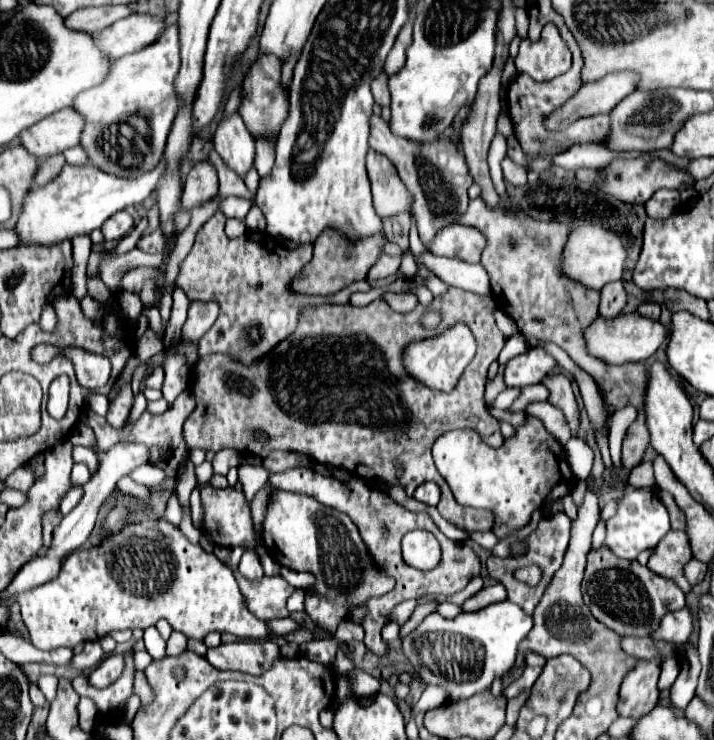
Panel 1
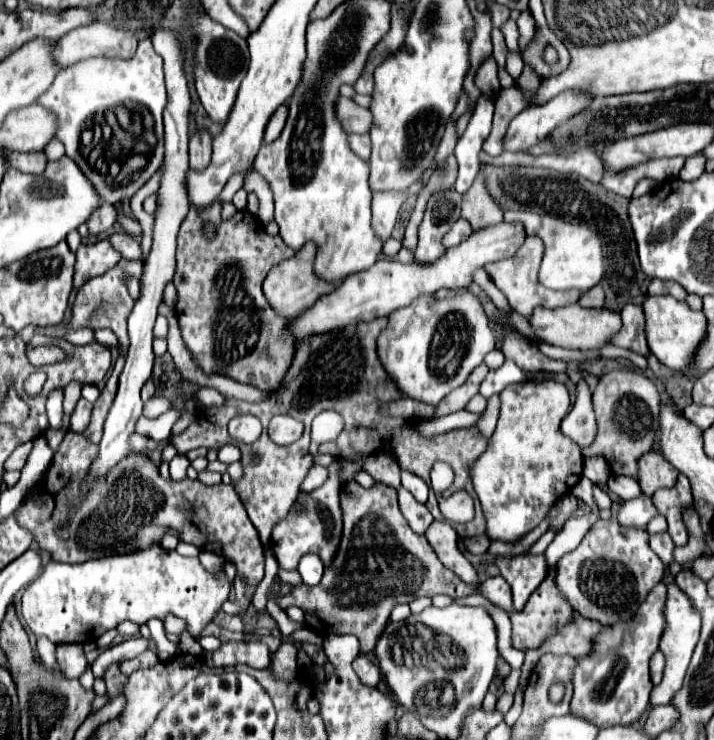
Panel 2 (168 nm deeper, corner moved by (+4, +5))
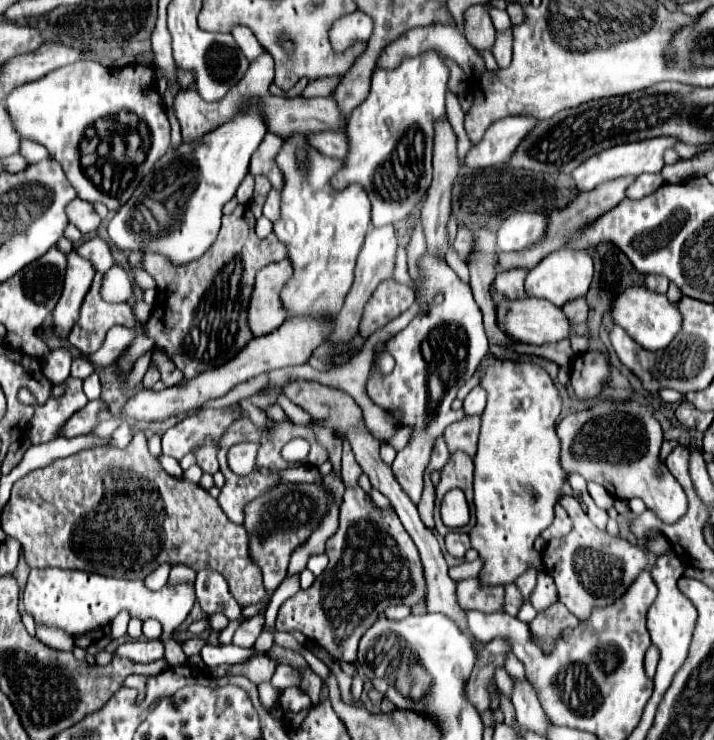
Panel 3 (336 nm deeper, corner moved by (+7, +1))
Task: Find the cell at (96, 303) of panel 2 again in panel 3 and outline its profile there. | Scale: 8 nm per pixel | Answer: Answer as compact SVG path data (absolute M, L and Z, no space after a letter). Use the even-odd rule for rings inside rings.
M97 273L83 301L81 317L69 335L69 343L83 355L93 355L93 351L97 351L97 347L101 347L101 343L105 341L105 335L111 327L121 325L133 329L136 325L129 303L107 303L101 299L101 279L103 275Z

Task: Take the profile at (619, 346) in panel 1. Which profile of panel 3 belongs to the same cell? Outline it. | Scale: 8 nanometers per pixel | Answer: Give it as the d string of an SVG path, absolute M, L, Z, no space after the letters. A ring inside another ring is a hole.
M525 297L525 299L501 299L497 303L497 323L505 331L505 335L515 341L515 343L525 343L525 345L543 345L551 341L559 341L569 337L571 327L561 313L559 307L545 299L535 299L535 297ZM501 307L505 307L505 317L501 323Z

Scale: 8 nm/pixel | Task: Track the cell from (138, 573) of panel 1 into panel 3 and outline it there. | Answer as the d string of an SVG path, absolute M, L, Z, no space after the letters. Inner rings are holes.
M31 569L27 587L23 591L23 605L35 617L37 623L53 625L63 629L69 635L81 635L91 629L103 627L111 623L123 609L141 621L153 617L163 625L163 641L165 641L165 659L169 665L185 665L183 649L171 639L171 633L185 621L191 607L195 603L195 589L189 583L163 587L161 591L149 591L143 581L129 579L109 579L89 571L69 571L69 569ZM53 579L65 581L63 589L55 589Z

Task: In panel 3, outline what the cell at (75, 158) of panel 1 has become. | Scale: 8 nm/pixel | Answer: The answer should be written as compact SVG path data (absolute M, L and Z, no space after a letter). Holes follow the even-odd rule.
M23 139L23 141L21 141L19 153L27 159L27 163L39 163L41 159L45 159L45 157L49 155L49 153L45 151L45 147L41 147L39 143L29 141L29 139Z

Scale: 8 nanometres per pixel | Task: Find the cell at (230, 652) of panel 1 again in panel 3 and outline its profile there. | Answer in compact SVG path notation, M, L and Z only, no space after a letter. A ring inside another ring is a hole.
M255 655L253 659L249 659L249 661L243 663L243 665L227 667L227 673L229 673L229 675L243 675L243 677L247 677L249 681L253 681L255 685L259 685L259 683L263 683L263 681L269 681L276 668L277 659L271 659L271 657L267 655Z

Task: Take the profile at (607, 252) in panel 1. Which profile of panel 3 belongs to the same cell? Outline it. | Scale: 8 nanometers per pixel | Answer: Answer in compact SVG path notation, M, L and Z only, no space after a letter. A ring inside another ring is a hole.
M557 249L551 255L547 255L537 267L529 269L529 273L525 277L525 293L529 297L547 299L553 305L561 307L567 301L583 297L591 285L591 277L593 277L593 261L587 251Z

